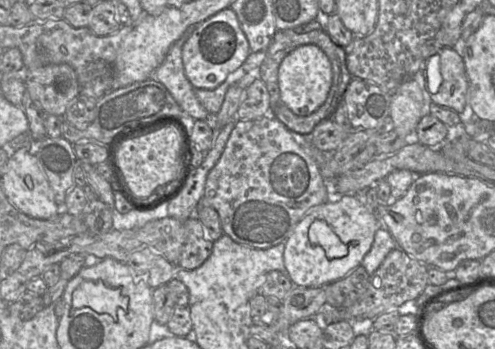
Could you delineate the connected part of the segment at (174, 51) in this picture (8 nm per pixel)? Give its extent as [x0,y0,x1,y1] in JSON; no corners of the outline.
[149,27,210,120]

